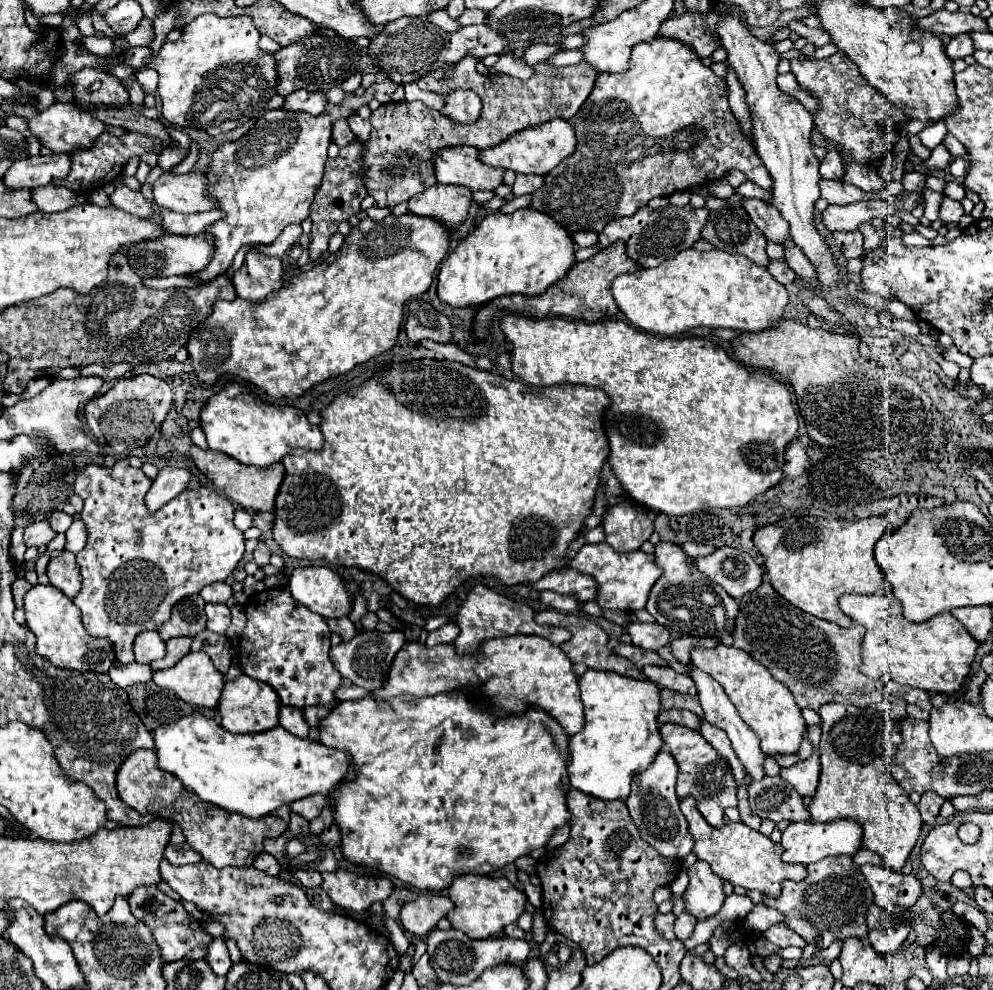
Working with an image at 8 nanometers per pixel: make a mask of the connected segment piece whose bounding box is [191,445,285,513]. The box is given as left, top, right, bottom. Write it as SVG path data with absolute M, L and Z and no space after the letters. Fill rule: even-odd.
M197 445L191 447L191 459L197 465L197 469L233 503L237 503L243 509L251 511L275 511L275 497L277 491L283 483L285 467L281 463L275 463L275 467L269 469L257 469L257 467L247 467L243 463L235 463L235 459L227 459L225 455L213 453L211 449L201 449Z

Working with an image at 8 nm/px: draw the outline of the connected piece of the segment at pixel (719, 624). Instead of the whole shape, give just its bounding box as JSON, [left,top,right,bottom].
[647,543,739,643]

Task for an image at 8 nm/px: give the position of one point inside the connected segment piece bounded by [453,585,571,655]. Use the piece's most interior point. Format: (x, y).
(484, 615)

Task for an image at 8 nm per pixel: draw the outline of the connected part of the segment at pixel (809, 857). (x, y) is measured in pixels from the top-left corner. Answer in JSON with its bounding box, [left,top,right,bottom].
[781,819,863,865]

